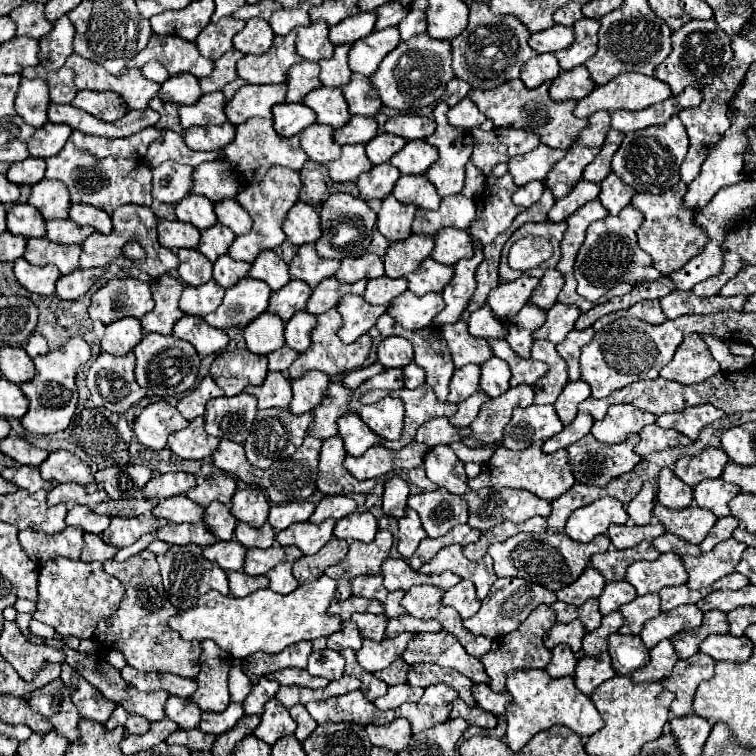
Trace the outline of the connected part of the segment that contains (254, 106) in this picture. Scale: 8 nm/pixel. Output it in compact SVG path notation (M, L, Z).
M244 84L226 104L224 114L228 122L232 122L234 126L246 122L252 116L272 118L270 112L272 106L284 102L284 96L286 96L286 84L260 84L260 86Z

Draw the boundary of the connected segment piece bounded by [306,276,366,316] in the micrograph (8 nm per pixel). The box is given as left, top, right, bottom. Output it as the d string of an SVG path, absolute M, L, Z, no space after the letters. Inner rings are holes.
M334 276L324 278L324 280L312 290L312 296L308 298L306 310L308 310L310 314L318 316L318 314L334 308L334 306L338 304L340 296L344 296L344 294L348 294L348 292L362 296L362 294L364 294L364 288L366 288L366 280L358 280L358 282L354 282L354 284L342 284L342 282L338 282Z

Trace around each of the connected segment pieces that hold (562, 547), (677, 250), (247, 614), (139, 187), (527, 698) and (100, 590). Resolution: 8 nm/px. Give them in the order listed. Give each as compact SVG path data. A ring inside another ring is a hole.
M546 530L542 534L520 532L506 542L492 544L488 548L488 554L494 560L494 572L498 578L524 578L524 580L542 584L552 592L558 592L558 588L572 584L586 570L592 554L606 552L608 548L610 548L610 538L606 534L596 536L588 544L582 544L582 542L574 542L566 534Z
M678 182L670 190L654 196L654 194L634 194L632 196L632 206L644 212L644 222L638 228L638 244L640 248L652 258L654 268L662 276L670 276L672 272L680 270L690 258L700 254L706 246L706 232L696 226L694 216L696 212L684 206L684 194L686 194L686 184Z
M322 574L318 580L302 584L286 596L276 594L270 588L248 594L246 598L230 598L212 590L206 596L200 596L194 608L188 608L182 614L170 618L170 628L180 632L180 636L188 642L202 642L206 638L212 638L234 658L246 658L260 650L268 654L278 654L290 644L330 636L342 628L342 620L326 612L330 602L334 600L336 586L336 580Z
M66 142L66 146L56 154L46 158L46 178L60 180L66 184L72 204L90 204L112 214L122 204L152 204L152 176L150 168L140 160L116 160L116 158L96 158L94 154L76 148Z
M516 670L508 674L506 690L512 696L512 702L506 706L506 722L508 722L506 742L514 752L518 752L538 732L558 724L568 726L570 730L574 730L578 736L584 738L592 736L604 726L596 706L586 694L582 694L576 688L572 676L550 678L546 670Z
M54 558L40 570L38 592L38 610L34 612L36 620L52 626L60 636L92 638L98 620L104 620L118 610L126 590L122 582L104 572L100 562L86 564L82 560Z

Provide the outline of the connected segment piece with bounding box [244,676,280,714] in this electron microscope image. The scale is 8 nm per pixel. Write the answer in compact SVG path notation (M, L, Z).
M260 678L258 684L252 686L248 698L244 700L244 712L246 714L262 714L264 712L264 704L274 698L274 694L278 692L280 684L276 680L268 680L268 678Z

